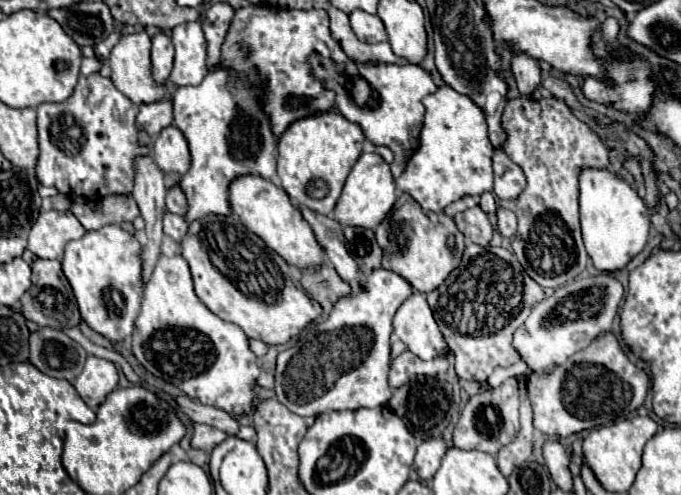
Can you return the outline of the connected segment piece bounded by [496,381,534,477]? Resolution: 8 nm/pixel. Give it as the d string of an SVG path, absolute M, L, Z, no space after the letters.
M522 381L520 383L520 433L510 445L502 447L496 455L496 465L504 477L508 477L518 465L522 465L532 455L532 435L534 435L532 405L526 393L526 385Z

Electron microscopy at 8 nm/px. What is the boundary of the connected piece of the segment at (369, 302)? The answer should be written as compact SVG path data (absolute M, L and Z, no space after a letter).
M374 269L374 273L366 279L366 287L354 291L350 297L342 297L326 321L312 323L300 335L300 339L286 351L278 355L276 367L276 397L282 405L286 405L296 415L316 417L334 409L360 409L360 407L380 407L386 405L392 397L392 389L388 385L388 369L390 369L390 333L392 319L398 307L414 293L412 285L394 271Z

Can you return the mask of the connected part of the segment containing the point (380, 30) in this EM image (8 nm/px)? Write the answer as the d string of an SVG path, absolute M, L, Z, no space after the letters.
M360 9L352 11L350 13L350 25L352 25L352 29L360 41L366 41L366 43L388 41L384 23L380 21L378 15L370 15L370 13L360 11Z

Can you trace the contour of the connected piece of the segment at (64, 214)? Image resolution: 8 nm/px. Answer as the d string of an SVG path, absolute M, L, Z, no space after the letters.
M46 211L40 213L28 235L28 249L40 259L60 261L64 245L72 239L80 239L86 229L70 211Z

